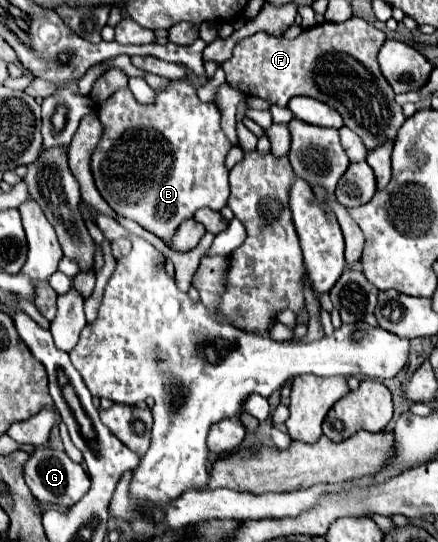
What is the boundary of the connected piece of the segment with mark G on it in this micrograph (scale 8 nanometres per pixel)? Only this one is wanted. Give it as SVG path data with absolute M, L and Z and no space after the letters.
M36 447L30 459L24 463L24 481L32 489L32 495L42 503L58 503L58 505L76 505L86 491L90 489L90 477L82 465L74 463L66 451L52 447Z

